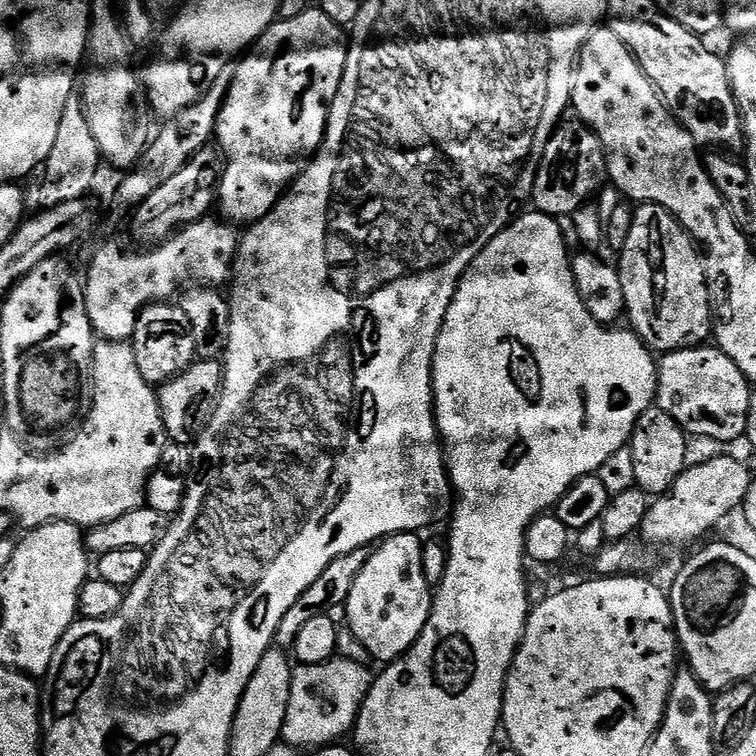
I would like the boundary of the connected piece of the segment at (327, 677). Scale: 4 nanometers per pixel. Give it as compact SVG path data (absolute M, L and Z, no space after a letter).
M333 658L321 664L302 664L293 667L290 702L282 733L283 743L297 750L319 749L331 745L338 736L353 731L356 715L372 688L373 673L368 673L356 660Z

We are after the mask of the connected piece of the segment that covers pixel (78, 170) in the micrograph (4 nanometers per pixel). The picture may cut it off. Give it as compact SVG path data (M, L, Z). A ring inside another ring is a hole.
M74 94L66 102L66 110L62 110L62 122L58 122L58 135L54 138L54 147L42 165L44 181L40 184L40 200L44 208L52 208L62 202L74 202L85 199L100 172L102 157L100 147L90 130L90 122L86 122L84 101Z

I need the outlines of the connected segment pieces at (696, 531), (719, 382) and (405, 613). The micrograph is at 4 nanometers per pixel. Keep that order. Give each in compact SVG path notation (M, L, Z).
M716 456L713 460L694 464L685 467L668 492L649 503L639 531L643 543L649 546L665 544L672 548L675 544L692 544L700 539L703 541L707 532L714 531L735 508L737 511L743 505L754 476L742 461L732 456Z
M697 346L677 352L665 352L656 365L655 407L666 410L666 414L670 414L670 418L674 418L674 422L678 422L678 426L692 438L701 436L704 440L717 440L720 444L728 444L739 436L741 439L748 430L750 398L753 394L753 385L744 377L742 370L738 370L734 358L730 358L715 346Z
M414 532L385 536L369 551L366 564L358 570L354 586L344 599L342 611L352 636L376 660L391 662L412 649L422 634L432 609L433 589L424 573L424 548Z

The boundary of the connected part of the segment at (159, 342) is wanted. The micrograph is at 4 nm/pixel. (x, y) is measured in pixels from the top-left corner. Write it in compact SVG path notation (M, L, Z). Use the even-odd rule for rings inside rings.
M176 302L152 304L149 308L143 308L130 343L138 370L142 370L142 378L146 378L146 382L153 386L173 380L197 359L190 319Z

